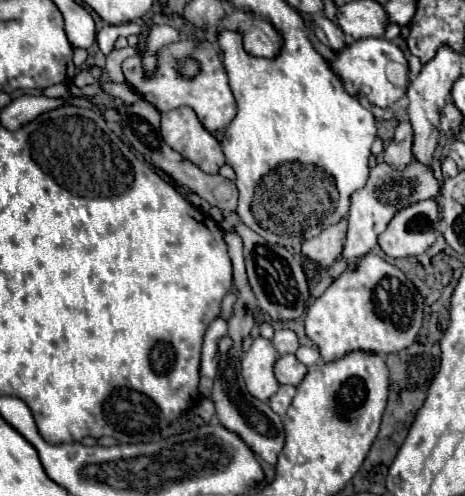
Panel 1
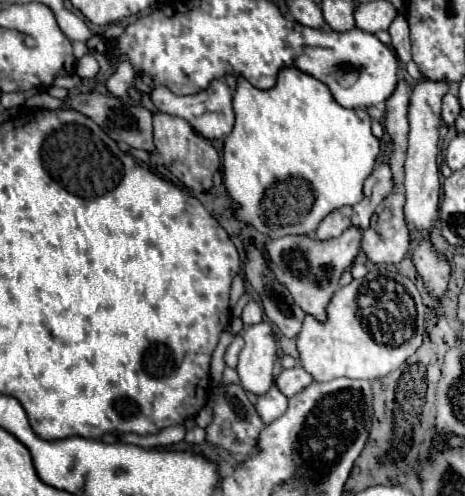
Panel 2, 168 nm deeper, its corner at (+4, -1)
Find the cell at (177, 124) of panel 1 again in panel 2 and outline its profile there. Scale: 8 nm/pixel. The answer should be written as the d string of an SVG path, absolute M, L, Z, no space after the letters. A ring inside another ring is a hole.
M154 113L154 151L150 153L150 163L164 165L192 193L202 193L212 187L212 175L220 167L220 157L210 141L190 129L186 121L166 113Z

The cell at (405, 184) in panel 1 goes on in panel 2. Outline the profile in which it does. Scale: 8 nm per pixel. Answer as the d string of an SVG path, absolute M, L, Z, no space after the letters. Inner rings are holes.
M350 227L340 237L318 241L308 235L290 235L290 237L278 237L270 239L264 245L264 255L268 259L268 265L280 285L284 285L290 295L294 297L294 303L306 313L312 315L316 321L326 321L326 307L332 299L332 295L340 287L340 277L346 269L352 267L354 257L360 249L362 231Z

